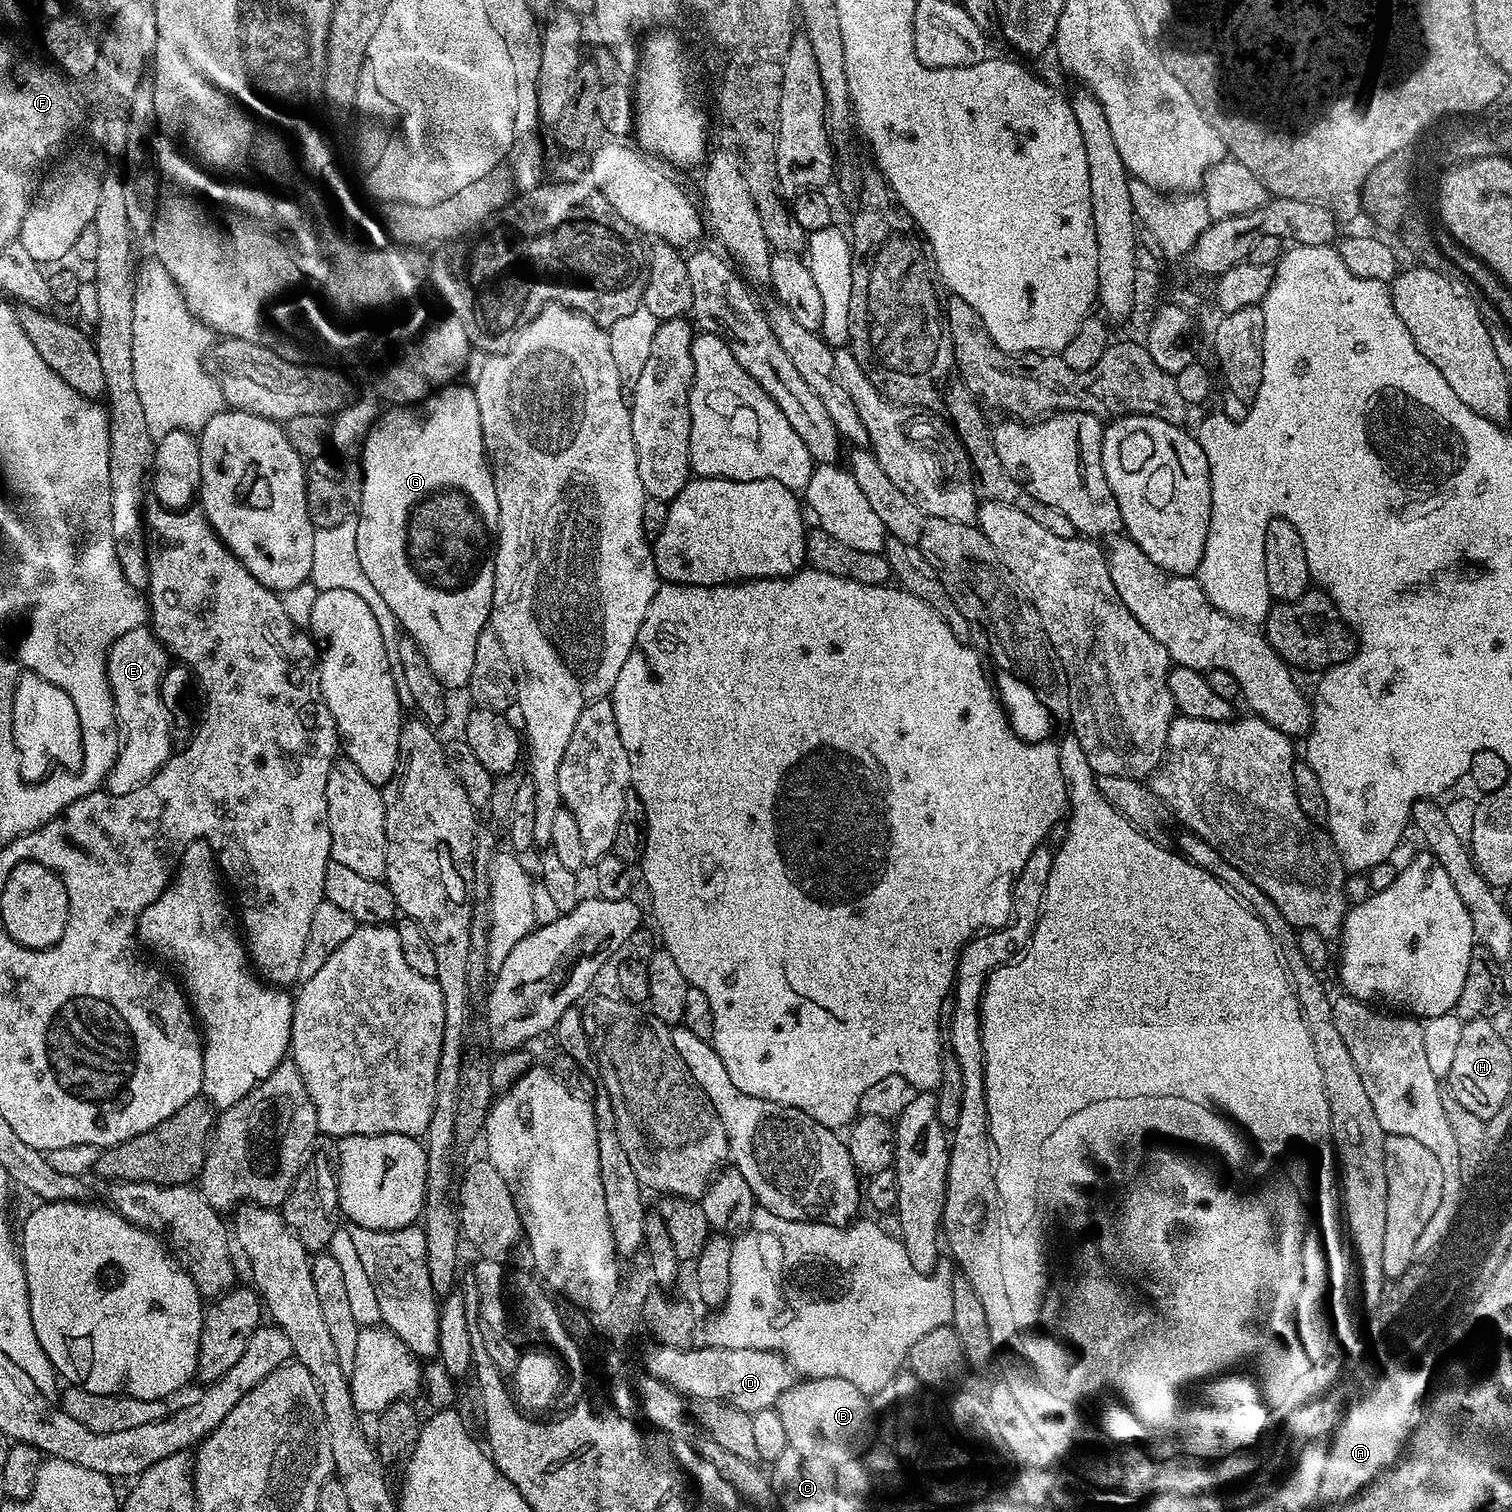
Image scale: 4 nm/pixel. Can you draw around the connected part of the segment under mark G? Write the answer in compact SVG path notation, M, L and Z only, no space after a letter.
M460 382L444 386L435 394L429 395L423 402L415 406L396 406L393 412L379 417L368 429L362 441L364 453L358 456L360 469L364 472L362 482L362 498L360 510L356 516L358 522L358 560L370 583L382 594L384 601L396 615L399 627L407 635L418 642L422 654L426 654L426 662L430 662L430 670L440 679L445 689L463 689L474 670L474 650L478 646L478 638L486 631L492 615L492 599L494 598L494 578L496 577L496 554L494 537L500 527L498 514L498 494L494 490L494 478L488 462L488 454L484 450L484 434L478 412L478 398L471 387L463 388Z

